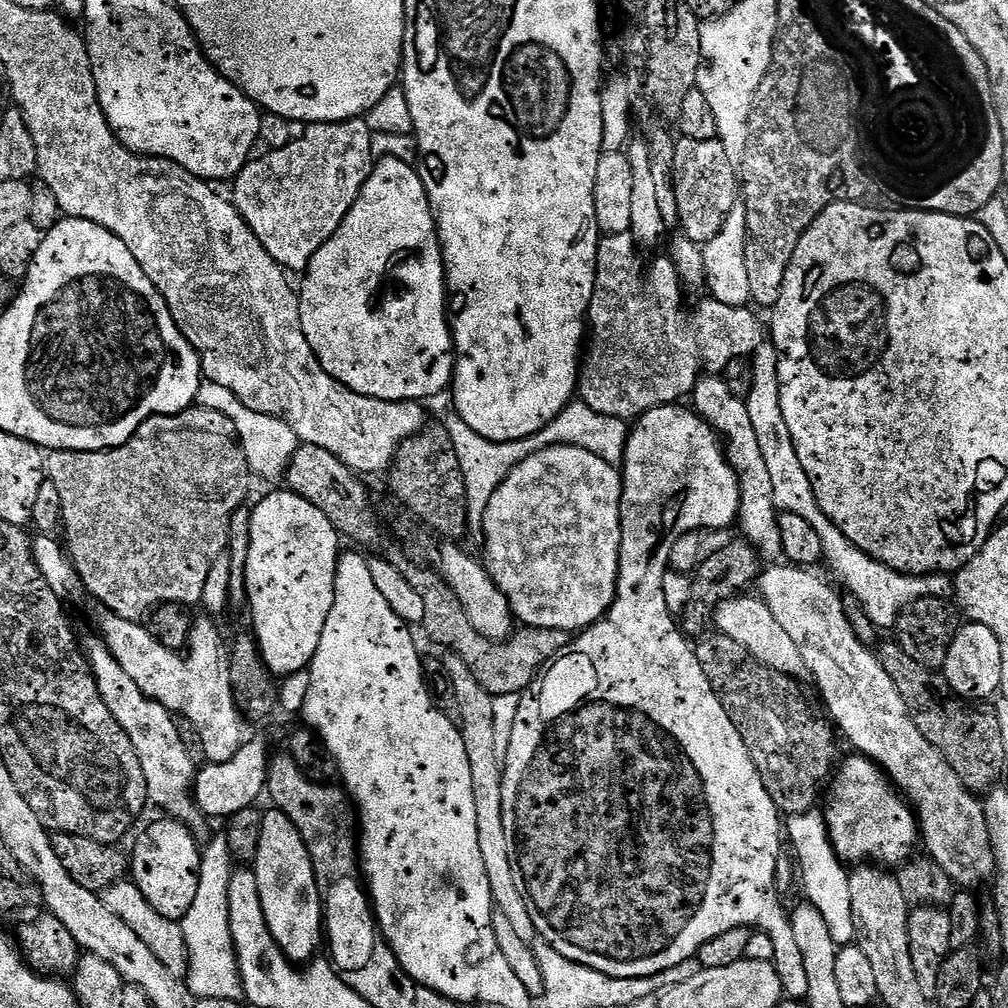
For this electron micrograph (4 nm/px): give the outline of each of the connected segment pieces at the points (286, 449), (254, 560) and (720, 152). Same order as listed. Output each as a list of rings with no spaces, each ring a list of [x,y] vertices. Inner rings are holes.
[[[209,380],[201,383],[196,395],[196,404],[206,410],[218,410],[218,414],[226,414],[226,418],[230,418],[230,422],[234,422],[236,439],[240,442],[240,449],[246,454],[249,469],[255,475],[257,472],[264,480],[276,480],[279,476],[281,479],[287,473],[288,464],[296,453],[298,441],[294,430],[290,430],[290,426],[286,426],[286,422],[273,416],[258,414],[254,410],[242,406],[242,402],[238,402],[238,398],[234,398],[234,394],[230,394],[230,390],[226,390],[226,386],[218,386],[218,382]]]
[[[291,490],[283,491],[272,492],[269,496],[262,497],[252,508],[252,521],[250,522],[250,558],[246,558],[246,586],[244,587],[247,607],[252,607],[253,626],[251,625],[251,627],[254,629],[256,639],[260,641],[260,653],[266,662],[266,666],[272,671],[272,675],[277,678],[292,676],[295,672],[300,671],[303,673],[311,665],[314,654],[318,650],[318,642],[322,642],[322,630],[326,630],[326,618],[330,618],[330,610],[334,606],[336,564],[340,560],[342,551],[342,545],[340,545],[342,543],[342,537],[336,531],[336,527],[330,522],[330,518],[326,518],[326,514],[322,514],[322,510],[318,510],[318,506],[306,502],[306,498],[302,498],[297,492]]]
[[[679,137],[676,141],[672,171],[681,233],[695,244],[708,244],[721,232],[722,223],[726,222],[728,213],[739,201],[737,167],[730,162],[729,154],[720,140],[703,142]]]

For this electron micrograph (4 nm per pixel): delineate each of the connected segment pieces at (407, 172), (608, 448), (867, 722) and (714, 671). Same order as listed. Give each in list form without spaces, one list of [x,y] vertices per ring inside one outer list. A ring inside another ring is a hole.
[[[387,157],[375,161],[371,174],[366,178],[358,198],[352,209],[346,214],[342,226],[338,226],[335,234],[325,242],[310,258],[308,269],[302,273],[301,284],[298,284],[300,298],[300,317],[302,318],[302,334],[306,334],[306,342],[310,342],[310,350],[318,358],[322,370],[330,374],[342,386],[351,392],[357,392],[379,400],[414,400],[428,402],[431,396],[447,389],[452,382],[452,370],[456,366],[450,316],[446,311],[446,277],[444,274],[444,254],[440,251],[440,235],[436,232],[436,220],[432,216],[432,207],[428,201],[426,190],[422,186],[419,171],[398,158]]]
[[[579,402],[567,404],[542,430],[538,430],[536,436],[514,442],[494,442],[490,438],[482,438],[462,422],[462,418],[454,410],[449,411],[449,416],[442,420],[444,429],[450,434],[450,442],[454,442],[454,454],[458,454],[458,462],[462,470],[462,478],[466,482],[466,506],[468,507],[467,535],[473,536],[476,542],[484,538],[484,515],[486,506],[490,506],[490,498],[494,498],[494,490],[502,486],[502,482],[530,454],[534,454],[540,448],[549,448],[555,444],[569,444],[578,446],[582,450],[590,450],[590,454],[596,454],[606,462],[617,466],[623,465],[626,454],[626,442],[630,431],[629,425],[618,418],[610,418],[606,414],[598,414],[590,410],[590,406]]]
[[[780,566],[763,569],[758,580],[759,595],[770,608],[770,614],[778,618],[782,630],[786,630],[790,638],[794,638],[794,643],[802,654],[802,662],[806,662],[811,679],[816,679],[816,688],[828,707],[827,715],[838,729],[839,735],[843,739],[845,736],[856,747],[853,749],[859,755],[878,764],[881,772],[908,801],[916,814],[922,844],[928,847],[927,855],[935,864],[942,866],[942,870],[946,870],[953,884],[964,890],[973,890],[983,880],[991,881],[996,874],[996,863],[990,846],[990,830],[986,830],[983,803],[964,785],[962,778],[958,778],[958,774],[950,770],[946,758],[942,758],[942,754],[938,754],[938,750],[934,750],[934,746],[930,746],[930,742],[926,742],[926,738],[918,734],[918,726],[914,726],[906,710],[906,702],[902,702],[902,694],[898,694],[898,686],[894,686],[890,674],[886,674],[886,670],[880,665],[879,655],[856,637],[856,632],[844,613],[841,593],[836,593],[822,577],[815,576],[815,571],[795,566],[776,567]]]
[[[713,631],[699,637],[695,641],[694,651],[702,666],[702,674],[706,674],[714,694],[718,694],[718,702],[722,702],[726,714],[730,714],[730,722],[734,722],[738,734],[742,734],[742,742],[746,742],[746,750],[750,750],[750,758],[770,798],[776,803],[776,809],[785,817],[813,811],[817,807],[816,799],[819,796],[821,799],[822,789],[833,775],[838,760],[838,736],[833,725],[823,715],[820,717],[812,713],[812,704],[804,693],[805,685],[793,676],[782,674],[770,666],[762,666],[758,658],[746,650],[746,646],[738,646],[738,642],[726,638],[721,632]]]

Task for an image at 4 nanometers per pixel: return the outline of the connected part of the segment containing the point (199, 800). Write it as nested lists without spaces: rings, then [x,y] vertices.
[[[251,740],[240,745],[238,754],[234,754],[230,762],[221,764],[208,762],[197,771],[194,795],[196,804],[205,816],[209,818],[233,816],[238,814],[238,810],[253,807],[257,803],[256,799],[265,795],[270,755],[268,756],[268,748],[262,741]]]

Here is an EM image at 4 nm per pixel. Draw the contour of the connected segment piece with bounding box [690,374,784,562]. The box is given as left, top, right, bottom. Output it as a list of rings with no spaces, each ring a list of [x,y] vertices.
[[[716,374],[701,375],[692,391],[690,404],[696,415],[701,416],[722,437],[724,455],[728,457],[728,465],[734,470],[738,486],[740,487],[738,528],[744,531],[741,532],[743,539],[751,543],[765,561],[776,562],[783,557],[784,551],[782,550],[782,534],[778,534],[778,522],[776,521],[778,513],[774,506],[774,492],[770,483],[770,474],[766,471],[766,462],[762,459],[762,450],[758,447],[758,438],[754,435],[754,426],[750,422],[750,415],[745,401],[740,396],[739,398],[736,397],[732,393],[731,386],[726,381],[720,379],[724,378]]]

